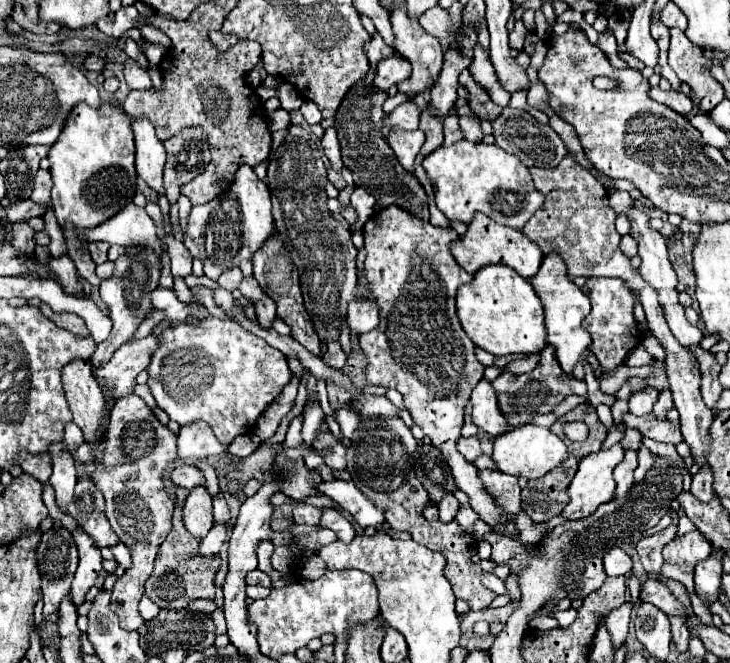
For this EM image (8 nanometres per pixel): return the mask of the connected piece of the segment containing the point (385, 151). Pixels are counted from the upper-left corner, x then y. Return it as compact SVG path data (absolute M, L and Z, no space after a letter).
M363 79L355 83L345 99L341 101L337 115L335 115L335 129L341 143L341 157L345 169L351 171L355 179L355 187L361 187L369 191L377 201L383 203L383 207L399 205L405 211L411 211L423 221L429 221L429 207L427 207L427 195L417 177L401 167L397 163L397 157L393 149L389 147L387 139L381 133L383 123L383 103L387 99L387 93L377 89L375 85L367 85Z

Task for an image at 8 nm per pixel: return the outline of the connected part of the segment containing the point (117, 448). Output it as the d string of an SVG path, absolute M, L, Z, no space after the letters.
M133 393L113 405L105 457L103 463L95 467L91 477L105 495L105 513L113 531L131 551L131 567L125 569L125 573L117 579L111 597L113 613L119 617L119 625L127 631L135 631L145 623L137 611L139 599L143 597L143 583L153 571L153 561L157 557L159 545L165 541L173 527L171 519L175 505L163 491L163 477L173 469L175 457L175 433L159 423L159 419L141 397Z

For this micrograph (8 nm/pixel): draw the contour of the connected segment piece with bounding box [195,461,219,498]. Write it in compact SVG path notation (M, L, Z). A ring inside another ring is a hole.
M205 461L197 462L195 467L203 472L206 479L206 487L210 495L214 498L219 493L218 479L214 468Z

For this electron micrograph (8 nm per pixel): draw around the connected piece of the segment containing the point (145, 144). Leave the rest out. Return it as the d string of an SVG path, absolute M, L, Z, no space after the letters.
M133 119L133 133L137 145L137 175L157 191L165 195L163 189L163 167L165 167L165 147L155 135L155 127L147 119Z

